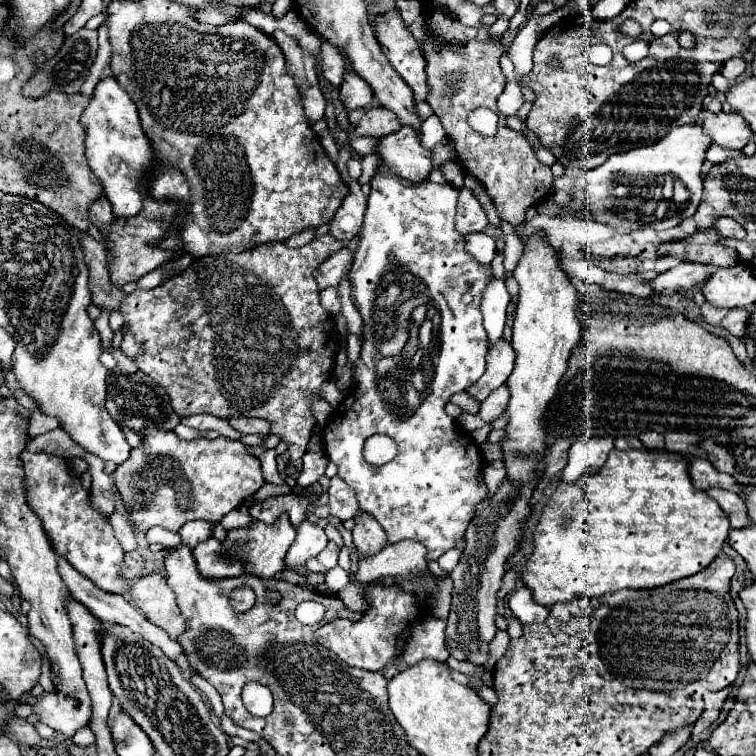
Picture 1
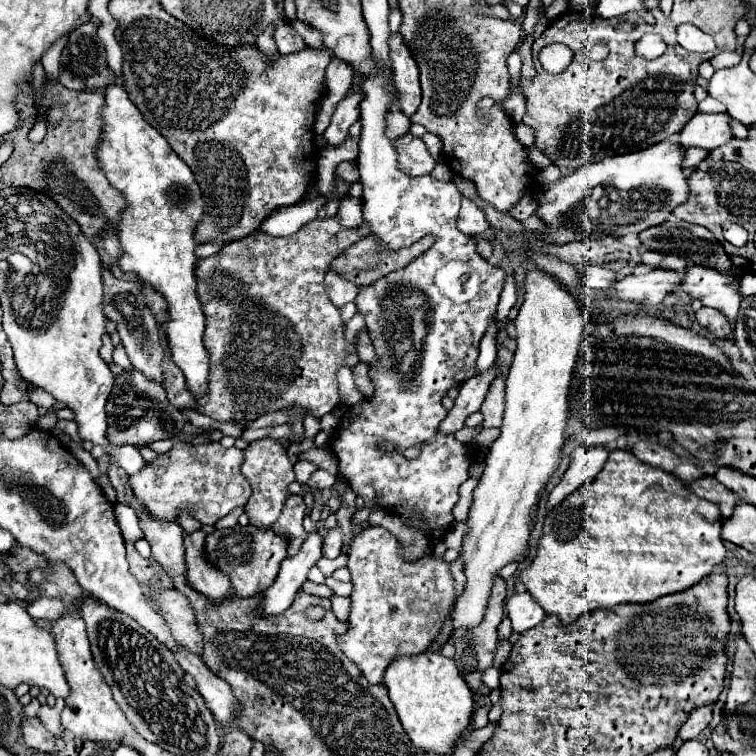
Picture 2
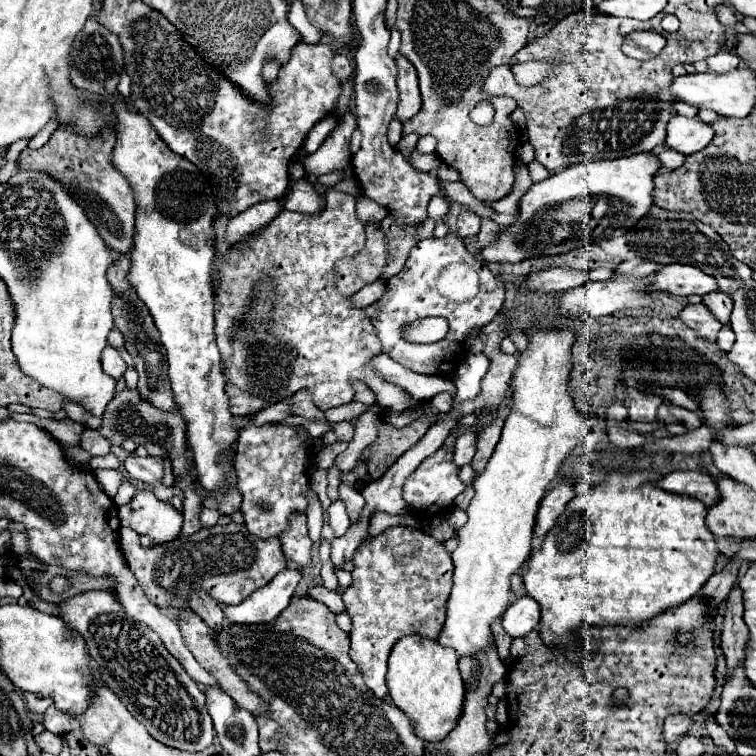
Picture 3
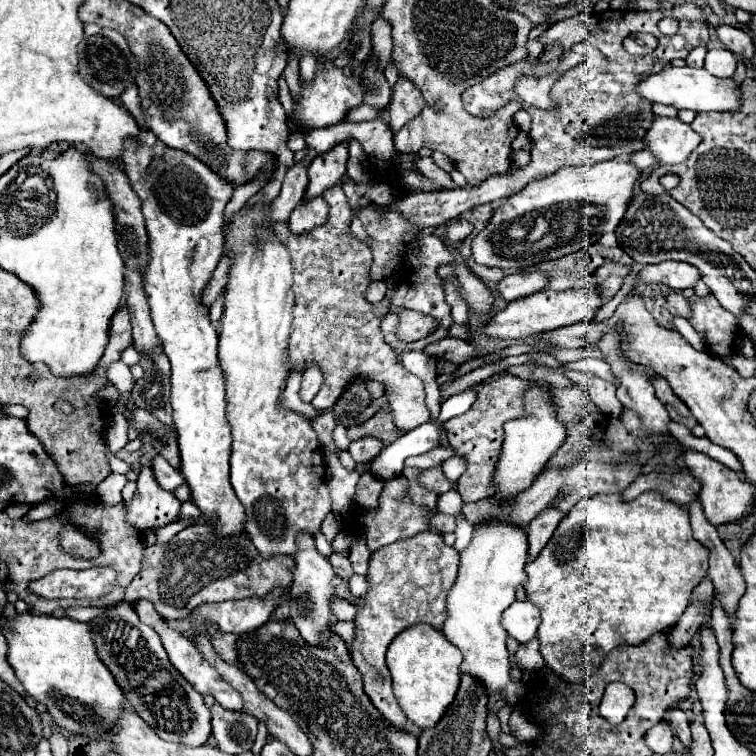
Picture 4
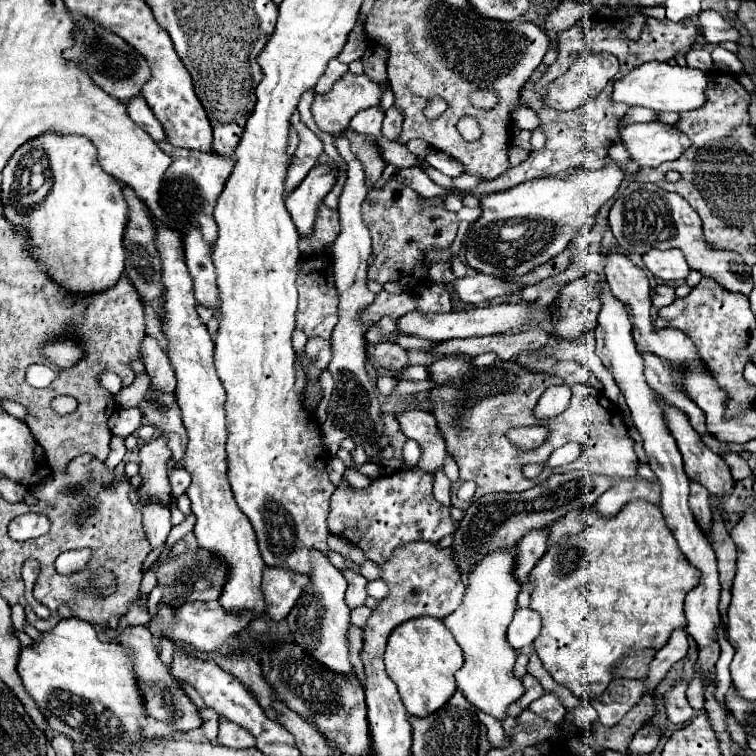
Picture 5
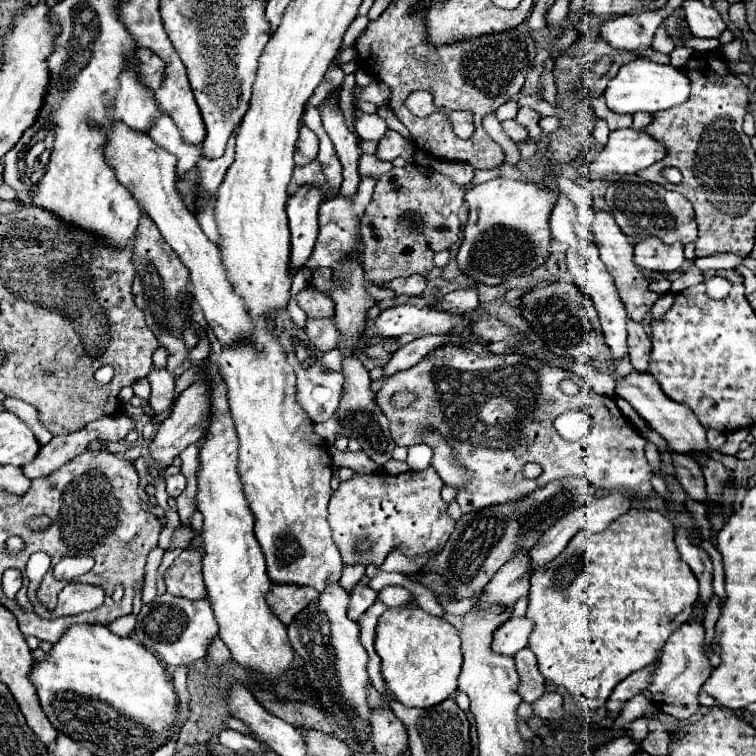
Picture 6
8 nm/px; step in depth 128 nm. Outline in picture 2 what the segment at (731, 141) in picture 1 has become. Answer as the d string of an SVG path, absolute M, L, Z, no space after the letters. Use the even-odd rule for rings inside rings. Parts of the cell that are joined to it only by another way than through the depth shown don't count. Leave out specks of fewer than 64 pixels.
M696 114L680 132L684 146L700 146L714 150L732 138L730 116L724 114Z

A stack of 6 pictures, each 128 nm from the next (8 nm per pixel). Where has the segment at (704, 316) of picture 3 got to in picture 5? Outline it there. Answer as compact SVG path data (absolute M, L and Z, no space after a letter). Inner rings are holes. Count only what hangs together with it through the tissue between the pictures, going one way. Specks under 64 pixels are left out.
M656 286L650 296L652 296L652 304L656 308L664 308L664 306L668 306L676 300L676 294L674 294L672 286Z

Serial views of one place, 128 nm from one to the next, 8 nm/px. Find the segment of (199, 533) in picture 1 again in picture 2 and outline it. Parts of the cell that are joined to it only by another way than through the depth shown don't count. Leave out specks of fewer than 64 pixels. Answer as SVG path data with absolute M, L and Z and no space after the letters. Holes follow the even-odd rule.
M184 512L178 516L178 524L182 526L184 532L196 532L196 530L202 528L202 524L200 524L198 520L194 520L192 516L188 516L188 514L184 514Z

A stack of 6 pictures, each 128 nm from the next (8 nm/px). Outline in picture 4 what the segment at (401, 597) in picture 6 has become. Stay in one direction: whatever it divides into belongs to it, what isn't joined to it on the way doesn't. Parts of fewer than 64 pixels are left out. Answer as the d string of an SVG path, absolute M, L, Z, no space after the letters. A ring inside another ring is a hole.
M354 574L350 580L348 580L348 586L350 586L350 592L352 592L352 596L364 596L366 594L366 590L368 590L368 582L364 580L364 576L358 576L358 574Z

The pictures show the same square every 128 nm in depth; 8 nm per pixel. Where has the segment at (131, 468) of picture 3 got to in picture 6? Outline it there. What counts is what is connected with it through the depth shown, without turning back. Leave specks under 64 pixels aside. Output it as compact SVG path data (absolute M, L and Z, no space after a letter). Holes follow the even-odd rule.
M176 474L176 476L170 476L166 478L166 492L172 496L172 498L178 498L186 488L186 478L182 474Z

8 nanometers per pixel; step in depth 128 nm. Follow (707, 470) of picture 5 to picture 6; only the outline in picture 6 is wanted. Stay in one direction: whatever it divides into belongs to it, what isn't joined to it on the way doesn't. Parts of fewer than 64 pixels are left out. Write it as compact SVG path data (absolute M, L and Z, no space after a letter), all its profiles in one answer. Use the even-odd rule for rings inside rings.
M640 372L628 374L628 378L616 382L616 394L620 398L624 398L626 402L630 402L632 408L640 414L640 418L644 418L644 422L654 432L658 432L668 442L670 450L674 450L676 454L684 454L684 456L708 454L710 446L706 442L704 426L698 422L698 418L694 416L694 412L686 404L678 404L678 402L668 400L668 396L664 396L660 384L656 384L656 378L652 374L640 374Z

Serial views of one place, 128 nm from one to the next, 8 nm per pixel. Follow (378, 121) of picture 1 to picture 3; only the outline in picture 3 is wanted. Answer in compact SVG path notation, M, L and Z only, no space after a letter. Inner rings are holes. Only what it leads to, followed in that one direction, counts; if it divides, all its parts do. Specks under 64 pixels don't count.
M394 118L388 126L388 140L390 140L392 146L396 146L400 142L400 138L402 138L402 122Z

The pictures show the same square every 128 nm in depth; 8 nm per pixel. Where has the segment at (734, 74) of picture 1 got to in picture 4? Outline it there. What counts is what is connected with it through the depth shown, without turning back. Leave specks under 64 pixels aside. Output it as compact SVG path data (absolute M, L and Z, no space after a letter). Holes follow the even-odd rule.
M714 48L714 50L708 50L706 60L704 60L704 68L714 76L728 78L736 70L736 58L726 48Z

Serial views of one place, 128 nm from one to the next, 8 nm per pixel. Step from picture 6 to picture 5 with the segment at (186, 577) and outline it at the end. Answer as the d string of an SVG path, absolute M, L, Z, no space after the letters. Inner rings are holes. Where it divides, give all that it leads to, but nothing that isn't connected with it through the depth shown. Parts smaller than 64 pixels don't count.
M192 532L186 534L186 538L178 540L162 562L156 560L154 564L150 564L148 570L156 572L156 578L158 578L156 584L162 588L160 604L172 604L172 608L180 608L180 604L186 604L192 600L202 600L202 602L218 600L224 588L224 582L228 578L228 568L224 566L224 560L220 560L216 554L208 552L206 548L200 548Z

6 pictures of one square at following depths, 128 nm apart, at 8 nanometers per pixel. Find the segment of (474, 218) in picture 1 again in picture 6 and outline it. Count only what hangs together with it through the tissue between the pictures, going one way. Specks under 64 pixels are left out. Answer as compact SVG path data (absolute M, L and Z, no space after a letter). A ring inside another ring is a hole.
M406 164L384 172L378 178L378 188L374 188L360 226L360 236L364 240L362 264L366 280L380 284L384 280L412 274L426 276L434 268L434 254L450 250L450 246L458 240L458 208L462 202L464 186L454 184L450 178L428 166ZM382 220L388 220L388 226L382 226Z

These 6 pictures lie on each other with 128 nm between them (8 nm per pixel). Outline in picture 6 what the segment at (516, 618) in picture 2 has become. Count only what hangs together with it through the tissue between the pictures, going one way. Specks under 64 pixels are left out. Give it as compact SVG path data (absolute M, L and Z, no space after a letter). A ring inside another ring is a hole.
M526 616L520 618L510 618L506 624L502 624L496 632L494 632L494 640L492 640L492 648L498 654L506 654L512 656L518 650L522 650L528 644L528 636L532 634L532 620L528 620Z

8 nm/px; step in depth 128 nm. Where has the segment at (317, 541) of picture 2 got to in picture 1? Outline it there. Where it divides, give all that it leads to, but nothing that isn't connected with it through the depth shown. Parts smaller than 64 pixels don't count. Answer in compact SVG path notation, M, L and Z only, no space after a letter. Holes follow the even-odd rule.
M304 520L298 528L298 536L296 536L292 548L288 550L286 568L302 566L308 558L314 558L320 550L324 550L326 544L328 544L328 538L326 538L324 528Z

